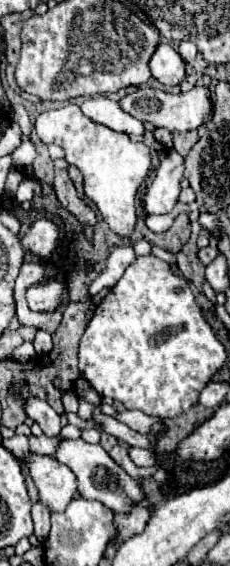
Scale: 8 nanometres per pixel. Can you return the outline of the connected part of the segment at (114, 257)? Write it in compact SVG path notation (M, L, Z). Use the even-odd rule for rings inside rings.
M126 242L126 244L118 244L118 246L112 246L112 250L108 252L108 260L106 260L106 268L104 272L92 282L92 286L88 288L88 296L92 298L94 294L98 294L102 288L108 288L108 286L114 286L118 282L118 278L124 274L126 266L132 264L136 258L132 246Z

